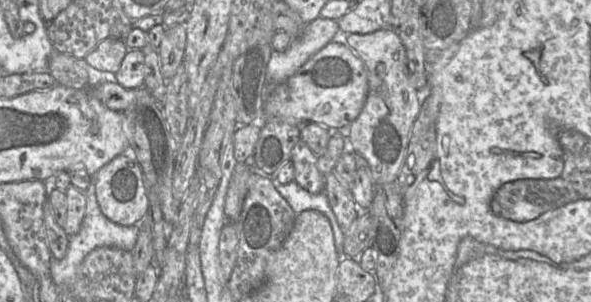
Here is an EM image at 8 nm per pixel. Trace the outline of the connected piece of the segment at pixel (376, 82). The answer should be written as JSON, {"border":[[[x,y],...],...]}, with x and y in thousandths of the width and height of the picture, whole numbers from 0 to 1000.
{"border":[[[667,93],[626,113],[582,109],[574,139],[587,146],[614,202],[624,288],[611,374],[591,417],[589,487],[618,526],[635,613],[667,603],[687,513],[714,315],[692,265],[684,149]]]}

